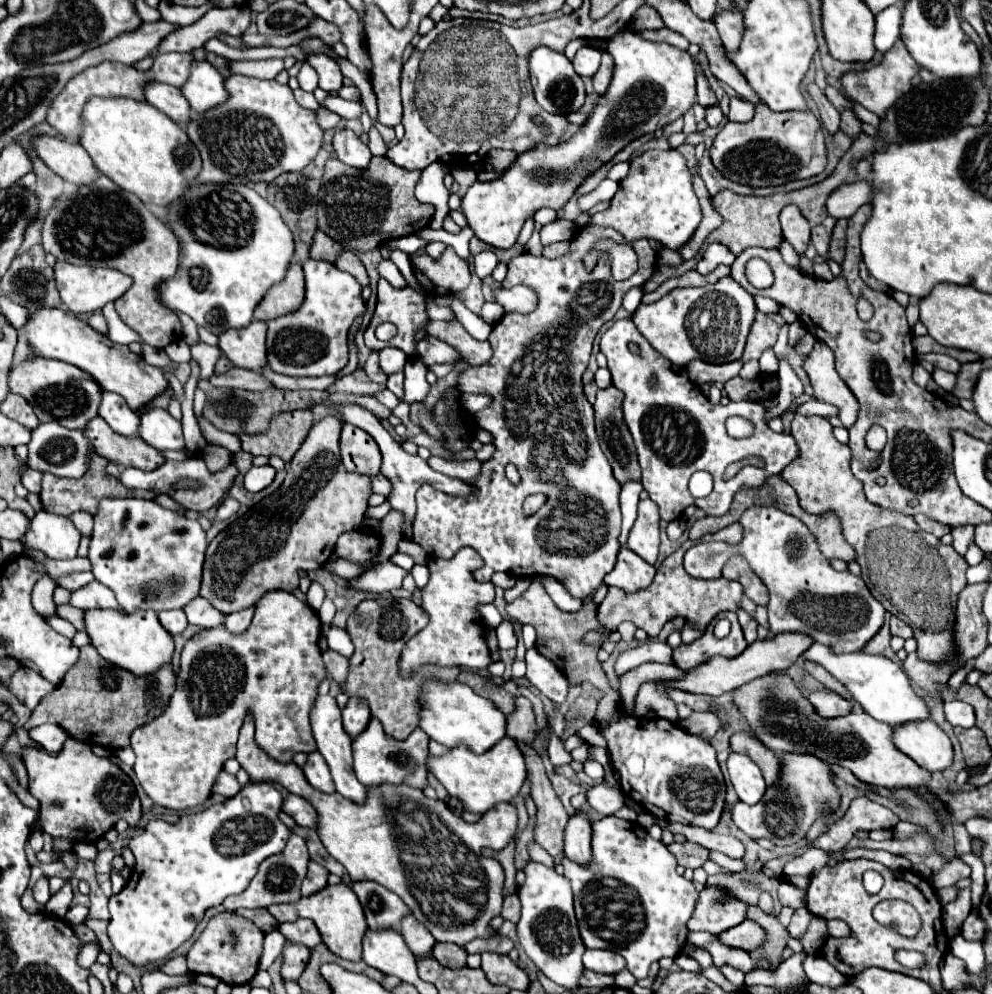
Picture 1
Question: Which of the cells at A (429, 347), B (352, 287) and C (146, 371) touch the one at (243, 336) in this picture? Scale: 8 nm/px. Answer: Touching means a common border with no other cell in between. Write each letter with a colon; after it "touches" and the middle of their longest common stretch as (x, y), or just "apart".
A: apart
B: touches (265, 344)
C: apart

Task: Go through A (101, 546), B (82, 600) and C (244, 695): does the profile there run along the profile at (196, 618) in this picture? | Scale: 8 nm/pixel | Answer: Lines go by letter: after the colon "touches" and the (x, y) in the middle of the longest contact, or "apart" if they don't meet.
A: touches (189, 601)
B: apart
C: touches (212, 626)

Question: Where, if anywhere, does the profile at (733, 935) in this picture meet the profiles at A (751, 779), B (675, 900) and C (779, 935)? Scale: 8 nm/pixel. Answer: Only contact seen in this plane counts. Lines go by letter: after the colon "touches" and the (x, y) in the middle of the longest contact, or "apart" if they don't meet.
A: apart
B: apart
C: touches (762, 933)

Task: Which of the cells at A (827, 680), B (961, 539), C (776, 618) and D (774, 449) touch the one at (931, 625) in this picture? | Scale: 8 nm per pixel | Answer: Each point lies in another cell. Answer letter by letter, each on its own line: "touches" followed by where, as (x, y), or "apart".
A: apart
B: touches (956, 550)
C: touches (870, 592)
D: touches (794, 458)

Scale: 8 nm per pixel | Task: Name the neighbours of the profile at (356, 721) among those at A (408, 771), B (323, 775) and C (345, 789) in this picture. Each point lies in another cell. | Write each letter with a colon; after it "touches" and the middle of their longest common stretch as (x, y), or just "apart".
A: touches (362, 730)
B: apart
C: touches (343, 727)

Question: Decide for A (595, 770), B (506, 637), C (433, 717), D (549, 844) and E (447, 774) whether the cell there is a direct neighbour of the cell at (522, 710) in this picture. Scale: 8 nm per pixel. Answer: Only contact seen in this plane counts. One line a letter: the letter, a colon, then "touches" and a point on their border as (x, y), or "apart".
A: apart
B: apart
C: touches (505, 725)
D: touches (524, 742)
E: touches (511, 738)

